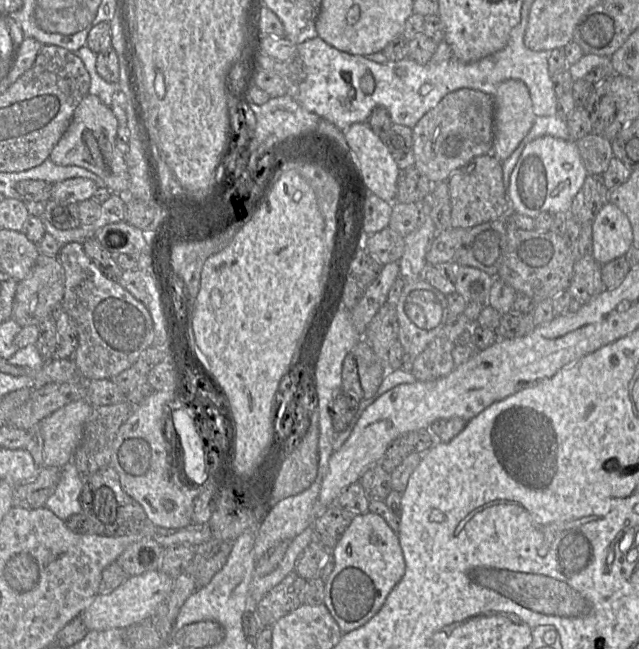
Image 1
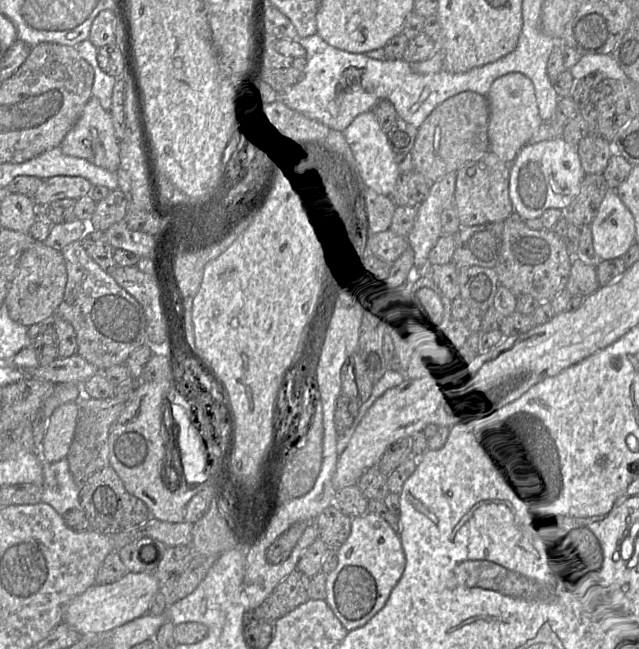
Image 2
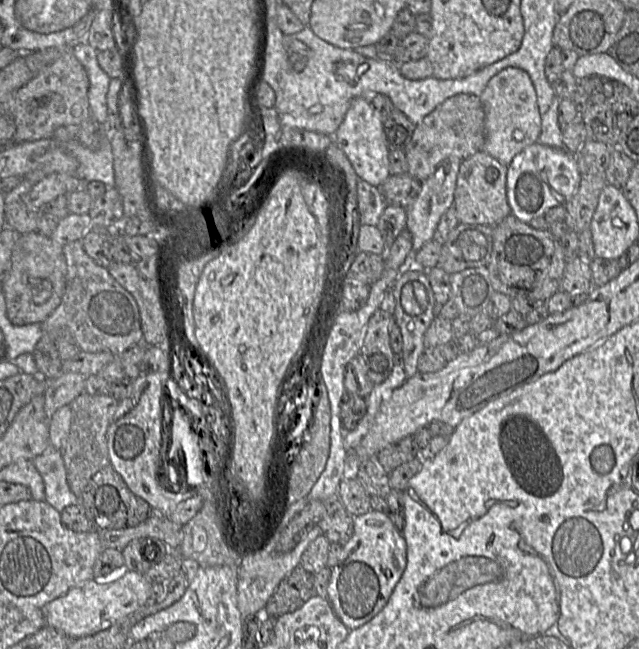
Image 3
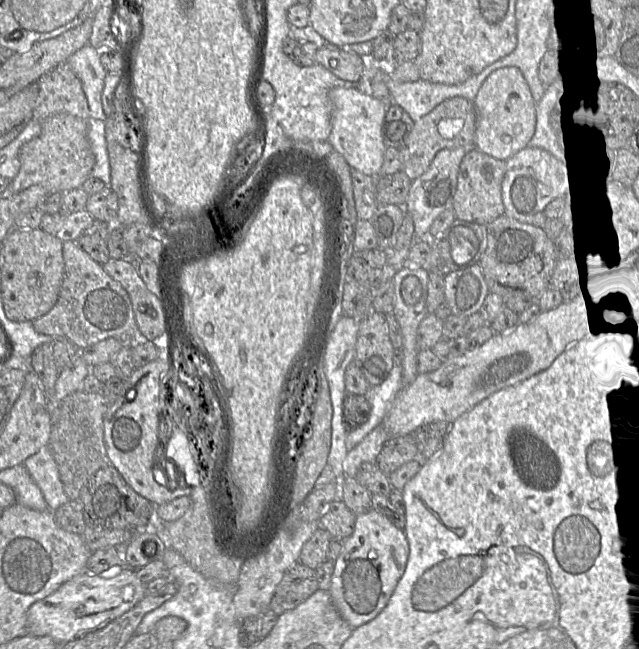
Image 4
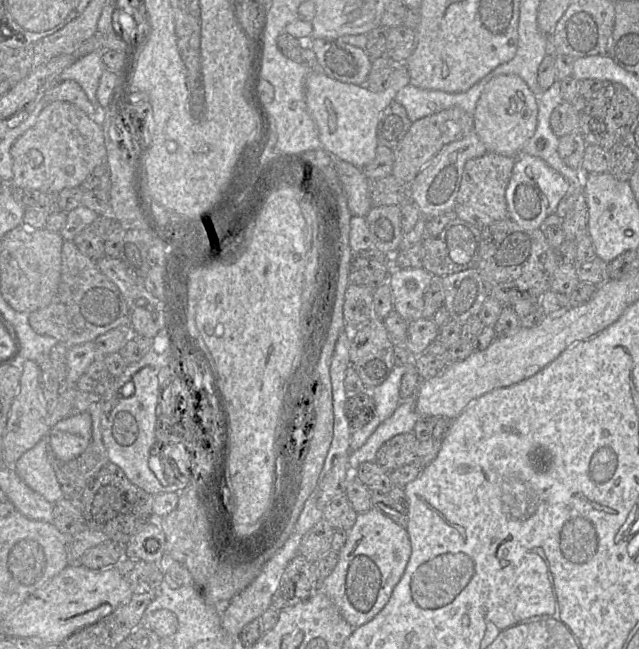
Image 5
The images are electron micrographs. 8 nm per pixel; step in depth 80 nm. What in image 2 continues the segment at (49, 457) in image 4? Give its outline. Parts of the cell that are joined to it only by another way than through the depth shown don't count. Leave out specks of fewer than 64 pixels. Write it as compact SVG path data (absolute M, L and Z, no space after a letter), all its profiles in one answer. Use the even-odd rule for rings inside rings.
M66 458L55 463L43 462L43 495L41 502L53 507L61 516L70 510L81 509L80 487L74 482Z

